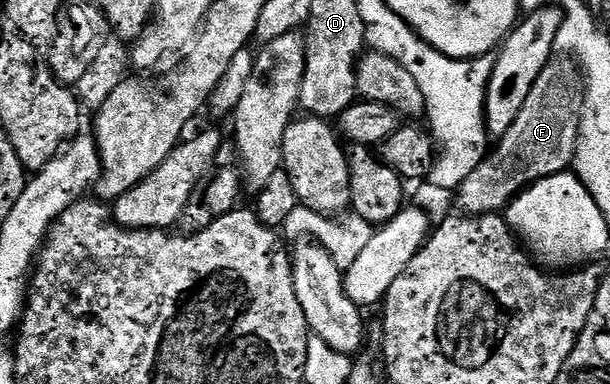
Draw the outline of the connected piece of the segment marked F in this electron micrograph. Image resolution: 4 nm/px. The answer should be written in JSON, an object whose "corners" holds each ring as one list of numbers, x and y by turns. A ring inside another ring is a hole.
{"corners":[[571,56,552,57,537,76,533,92,525,99,525,108,501,136,499,147,460,184,457,197,464,215,482,216,506,211,520,193,554,174,564,173,575,161,575,149,587,99,585,75,580,63]]}

